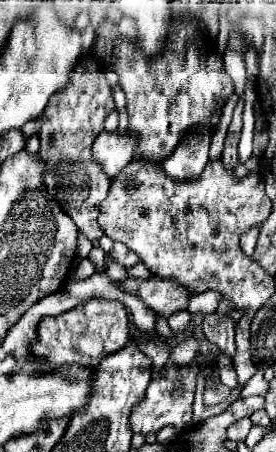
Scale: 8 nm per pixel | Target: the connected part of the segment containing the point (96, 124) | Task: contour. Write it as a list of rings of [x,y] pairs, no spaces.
[[[83,54],[79,58],[69,88],[65,88],[61,96],[53,96],[53,100],[49,100],[43,112],[45,120],[37,130],[37,136],[41,140],[39,158],[45,162],[47,168],[45,186],[53,192],[63,212],[69,214],[71,220],[77,224],[79,232],[85,234],[91,242],[103,236],[97,224],[97,216],[99,216],[99,206],[105,200],[111,184],[101,164],[93,160],[91,144],[103,132],[103,122],[107,114],[115,110],[111,90],[109,84],[105,82],[103,70],[97,70],[95,66],[101,68],[99,62],[93,64],[93,55]]]

